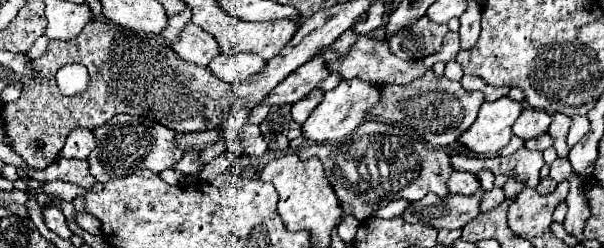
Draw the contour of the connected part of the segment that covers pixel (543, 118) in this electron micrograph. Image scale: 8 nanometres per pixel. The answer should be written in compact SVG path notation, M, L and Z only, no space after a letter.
M525 108L517 122L513 124L513 134L519 136L521 140L529 140L529 138L537 138L541 134L547 132L551 124L551 116L545 110L533 110L533 108Z

